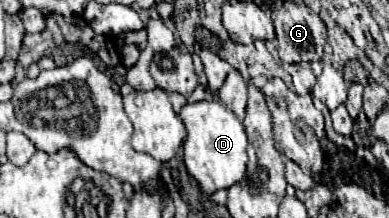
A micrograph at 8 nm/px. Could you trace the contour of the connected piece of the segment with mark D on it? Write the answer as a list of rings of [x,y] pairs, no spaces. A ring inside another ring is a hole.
[[[202,100],[186,104],[178,114],[188,130],[184,140],[184,164],[188,174],[198,182],[200,190],[214,194],[220,188],[230,188],[246,174],[246,132],[242,122],[220,100]]]

